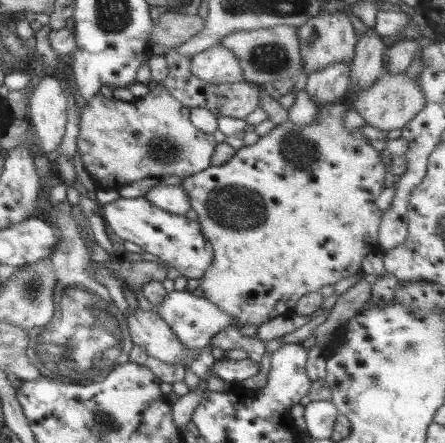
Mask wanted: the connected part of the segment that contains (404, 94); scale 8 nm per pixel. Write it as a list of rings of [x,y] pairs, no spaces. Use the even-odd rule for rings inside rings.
[[[398,73],[382,75],[380,79],[376,79],[376,83],[360,91],[352,109],[356,110],[369,126],[389,132],[392,129],[402,129],[407,125],[407,121],[412,120],[425,106],[426,97],[422,95],[418,81]]]

